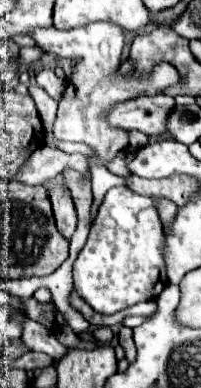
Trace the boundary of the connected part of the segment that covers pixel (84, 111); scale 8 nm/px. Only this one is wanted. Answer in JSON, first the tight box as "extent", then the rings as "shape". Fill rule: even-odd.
{"extent":[30,21,178,165],"shape":[[[96,21],[96,23],[88,23],[88,25],[82,25],[76,29],[68,29],[68,31],[60,31],[56,27],[46,27],[46,29],[38,27],[30,33],[30,37],[48,53],[63,58],[82,55],[80,63],[74,67],[74,73],[68,81],[64,99],[58,105],[53,133],[59,140],[86,143],[94,151],[88,157],[88,163],[98,161],[98,165],[108,165],[118,153],[122,153],[128,147],[126,131],[110,129],[104,121],[106,111],[114,103],[132,99],[142,91],[146,95],[160,93],[162,89],[166,89],[178,81],[178,71],[168,63],[156,65],[148,79],[116,77],[116,71],[120,67],[120,53],[124,47],[124,31],[122,31],[122,27],[118,27],[112,21]]]}

